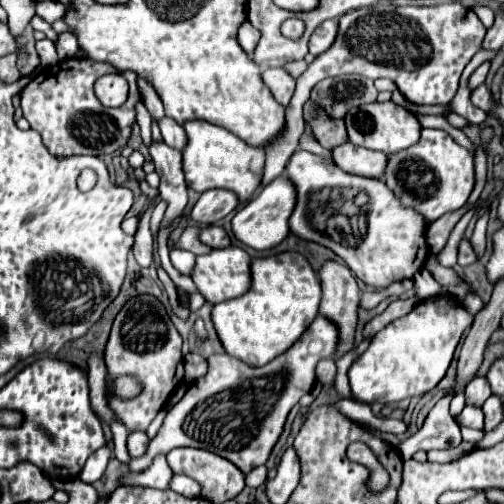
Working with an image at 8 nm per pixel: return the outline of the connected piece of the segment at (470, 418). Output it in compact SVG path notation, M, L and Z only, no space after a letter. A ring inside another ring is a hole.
M465 406L463 412L459 416L455 416L455 422L461 428L475 428L481 430L483 428L483 412L477 406Z

